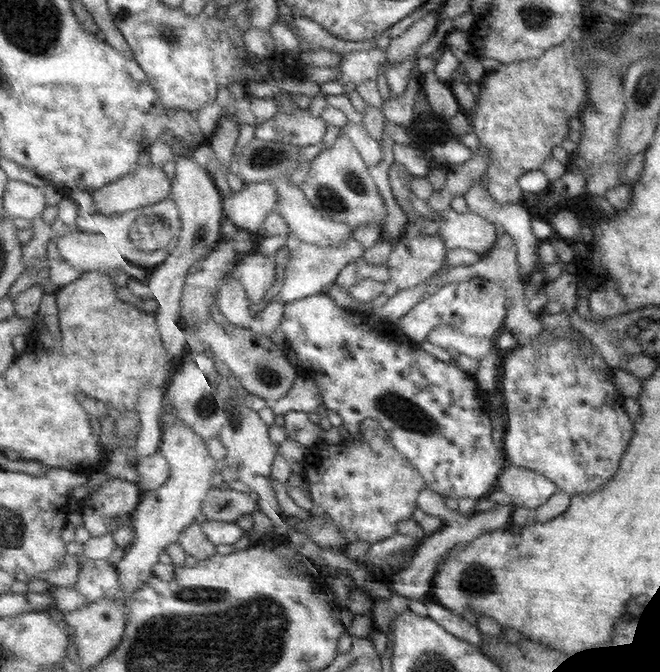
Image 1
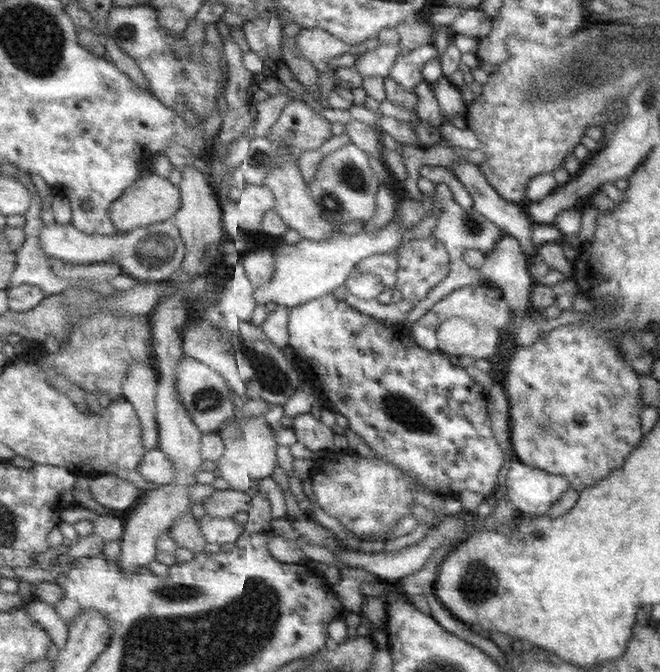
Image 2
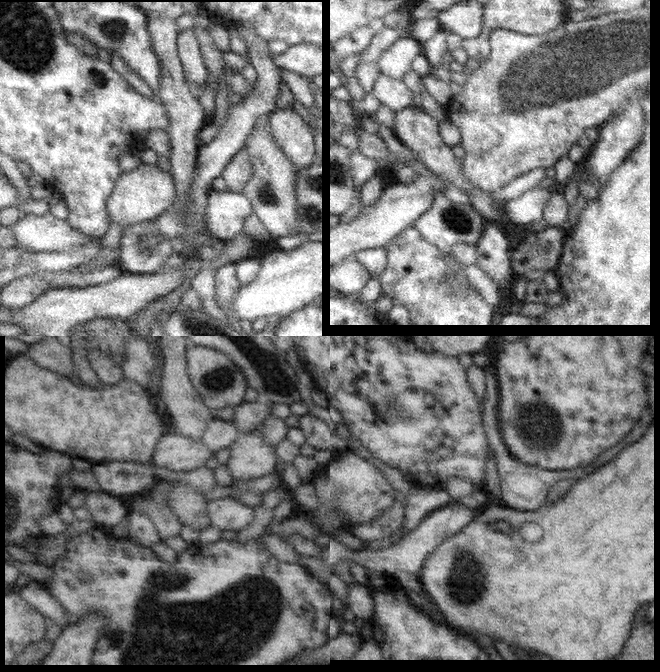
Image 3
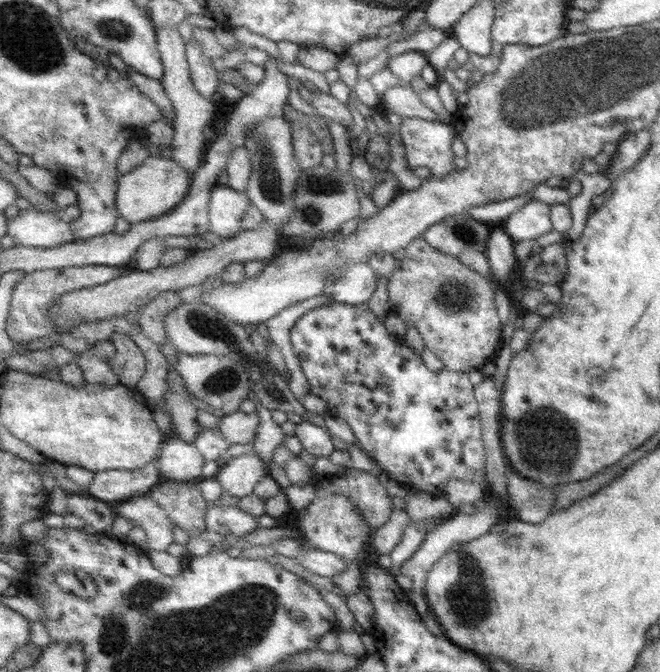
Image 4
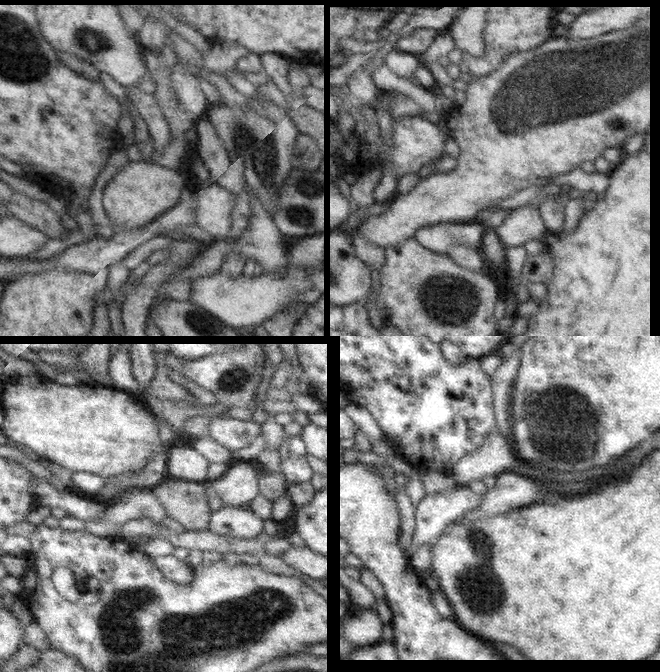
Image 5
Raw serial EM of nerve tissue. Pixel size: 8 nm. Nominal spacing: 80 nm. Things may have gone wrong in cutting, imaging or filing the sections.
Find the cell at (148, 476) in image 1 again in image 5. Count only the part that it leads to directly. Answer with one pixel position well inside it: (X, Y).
(187, 463)

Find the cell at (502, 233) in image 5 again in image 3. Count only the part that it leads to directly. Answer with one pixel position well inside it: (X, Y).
(529, 208)

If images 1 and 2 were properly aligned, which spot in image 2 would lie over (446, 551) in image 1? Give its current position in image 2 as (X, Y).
(453, 553)

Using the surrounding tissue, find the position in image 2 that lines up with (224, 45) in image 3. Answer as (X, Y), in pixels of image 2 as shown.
(232, 50)

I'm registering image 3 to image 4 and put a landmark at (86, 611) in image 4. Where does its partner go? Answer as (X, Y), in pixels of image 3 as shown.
(91, 603)

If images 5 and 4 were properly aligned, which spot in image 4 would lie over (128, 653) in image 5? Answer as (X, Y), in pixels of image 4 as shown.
(125, 650)

